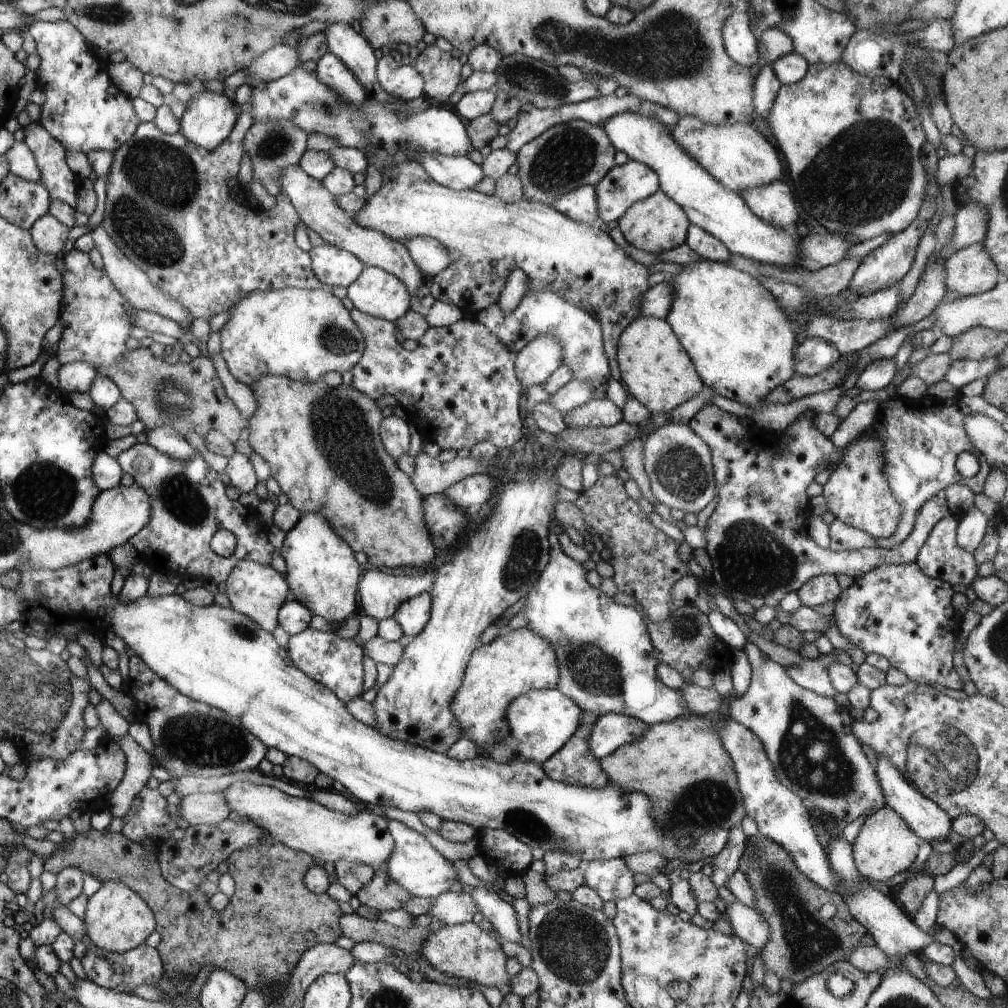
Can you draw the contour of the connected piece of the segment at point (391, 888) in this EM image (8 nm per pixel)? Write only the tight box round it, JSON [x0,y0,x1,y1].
[354,866,413,911]

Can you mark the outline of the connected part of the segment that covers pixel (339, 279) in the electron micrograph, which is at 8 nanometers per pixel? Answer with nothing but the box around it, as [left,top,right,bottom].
[307,243,366,288]

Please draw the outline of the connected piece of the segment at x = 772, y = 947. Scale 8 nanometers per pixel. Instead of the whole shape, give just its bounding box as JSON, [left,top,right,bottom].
[739,834,876,985]

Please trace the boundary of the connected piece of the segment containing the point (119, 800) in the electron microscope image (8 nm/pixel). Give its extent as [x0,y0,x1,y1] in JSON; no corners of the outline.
[110,734,153,817]

